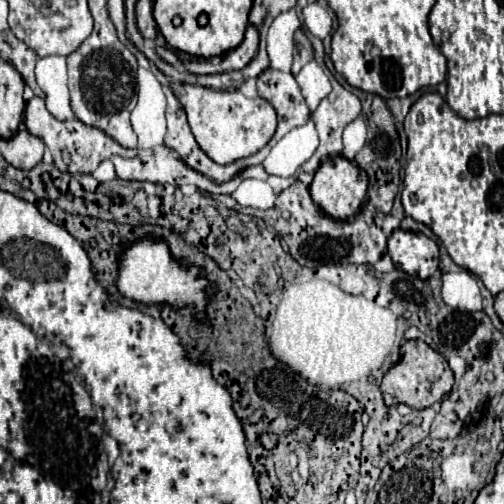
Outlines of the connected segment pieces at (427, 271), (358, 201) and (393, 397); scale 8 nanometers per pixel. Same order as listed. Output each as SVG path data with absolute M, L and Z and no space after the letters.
M394 230L388 238L388 254L396 268L422 280L438 270L438 244L420 232Z
M332 156L326 162L322 162L310 184L312 200L334 220L346 220L348 216L354 216L360 210L362 202L366 200L366 190L368 190L366 172L358 168L354 162L344 160L344 156Z
M406 340L406 342L402 342L400 350L402 350L400 362L394 364L386 372L386 376L380 384L380 390L384 394L384 402L388 406L408 404L412 408L422 410L422 408L432 406L434 402L440 402L444 396L448 396L448 392L454 386L454 374L440 352L436 352L434 348L430 348L422 340Z

